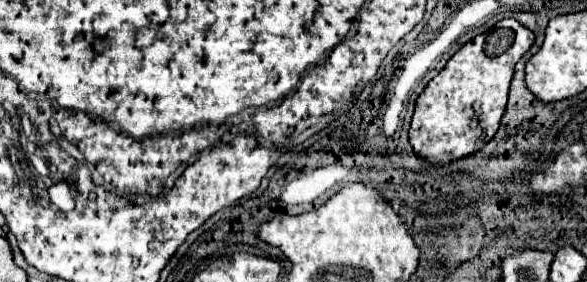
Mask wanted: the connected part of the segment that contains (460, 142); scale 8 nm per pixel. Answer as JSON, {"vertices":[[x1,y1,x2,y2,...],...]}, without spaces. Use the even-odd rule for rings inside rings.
{"vertices":[[502,19,494,27,494,31,486,31,482,35,476,35,472,41,468,41,416,99,416,109,410,123,410,143,414,151,420,157,428,159,430,163,448,163,482,149,484,137,488,141,498,131,500,117,504,113,508,99,510,81,514,77,514,65,532,47,532,43,534,43,534,33,516,19]]}

